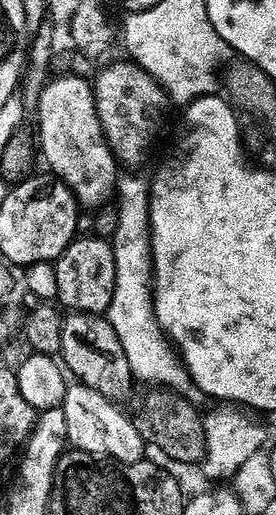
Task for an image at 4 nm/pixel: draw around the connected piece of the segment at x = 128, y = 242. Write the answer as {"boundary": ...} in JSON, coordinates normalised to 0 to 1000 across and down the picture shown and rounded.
{"boundary":[[[446,334],[420,351],[428,431],[399,468],[420,511],[420,542],[406,581],[377,614],[406,627],[406,643],[420,643],[420,658],[435,658],[435,674],[449,674],[449,689],[464,689],[464,713],[496,738],[504,732],[514,740],[543,740],[529,744],[547,750],[598,751],[703,775],[725,761],[558,610],[543,505],[543,361],[533,346],[496,344],[486,336],[496,334]]]}

